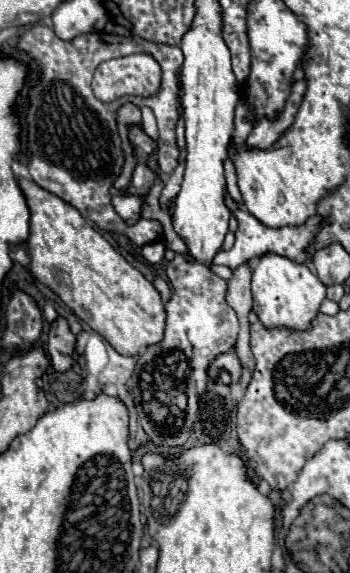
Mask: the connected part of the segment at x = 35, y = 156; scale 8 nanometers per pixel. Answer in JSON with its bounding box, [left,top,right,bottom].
[19,25,183,245]

